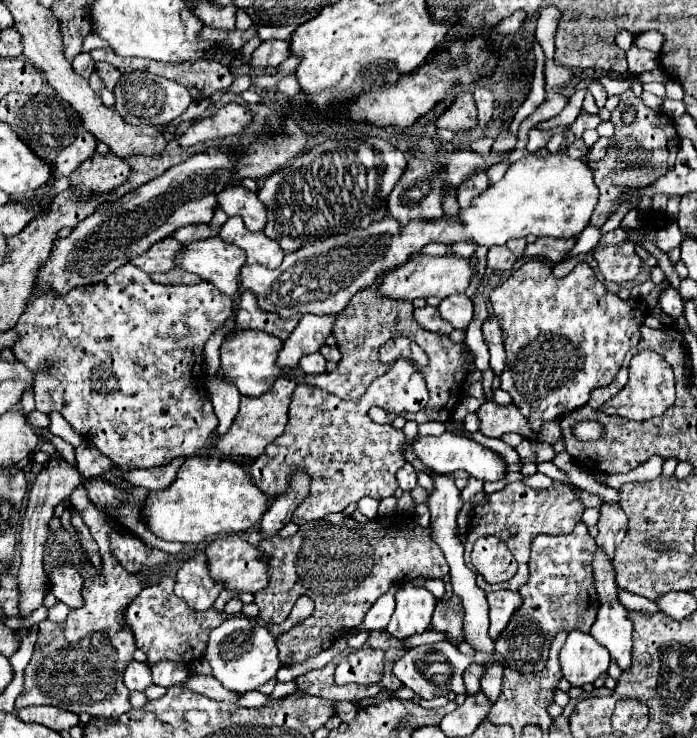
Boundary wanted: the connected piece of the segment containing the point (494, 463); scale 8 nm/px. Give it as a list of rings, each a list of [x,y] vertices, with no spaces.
[[[445,432],[441,436],[417,434],[415,440],[411,442],[411,450],[413,450],[415,458],[419,458],[429,470],[435,470],[441,474],[453,474],[455,470],[467,470],[471,476],[477,476],[483,482],[495,482],[495,480],[501,480],[505,476],[505,464],[501,462],[501,458],[493,450],[477,444],[471,438],[457,436],[451,432]]]

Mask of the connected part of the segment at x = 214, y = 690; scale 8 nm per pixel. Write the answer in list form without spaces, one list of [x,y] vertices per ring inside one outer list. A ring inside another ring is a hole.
[[[191,674],[181,686],[187,686],[191,692],[199,692],[203,696],[209,696],[209,698],[221,700],[221,702],[235,702],[239,698],[239,694],[227,692],[213,676],[197,676],[197,674]]]

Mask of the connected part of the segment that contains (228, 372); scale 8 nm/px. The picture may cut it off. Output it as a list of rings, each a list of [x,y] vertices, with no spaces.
[[[235,330],[233,338],[225,338],[221,344],[221,374],[235,382],[243,396],[261,396],[267,392],[277,378],[297,376],[297,368],[279,368],[277,358],[283,350],[283,342],[267,332],[259,330]]]

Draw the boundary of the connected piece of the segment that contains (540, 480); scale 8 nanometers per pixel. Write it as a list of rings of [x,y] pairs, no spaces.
[[[535,472],[531,476],[523,476],[523,482],[527,482],[531,488],[549,488],[553,484],[553,480],[541,472]]]

